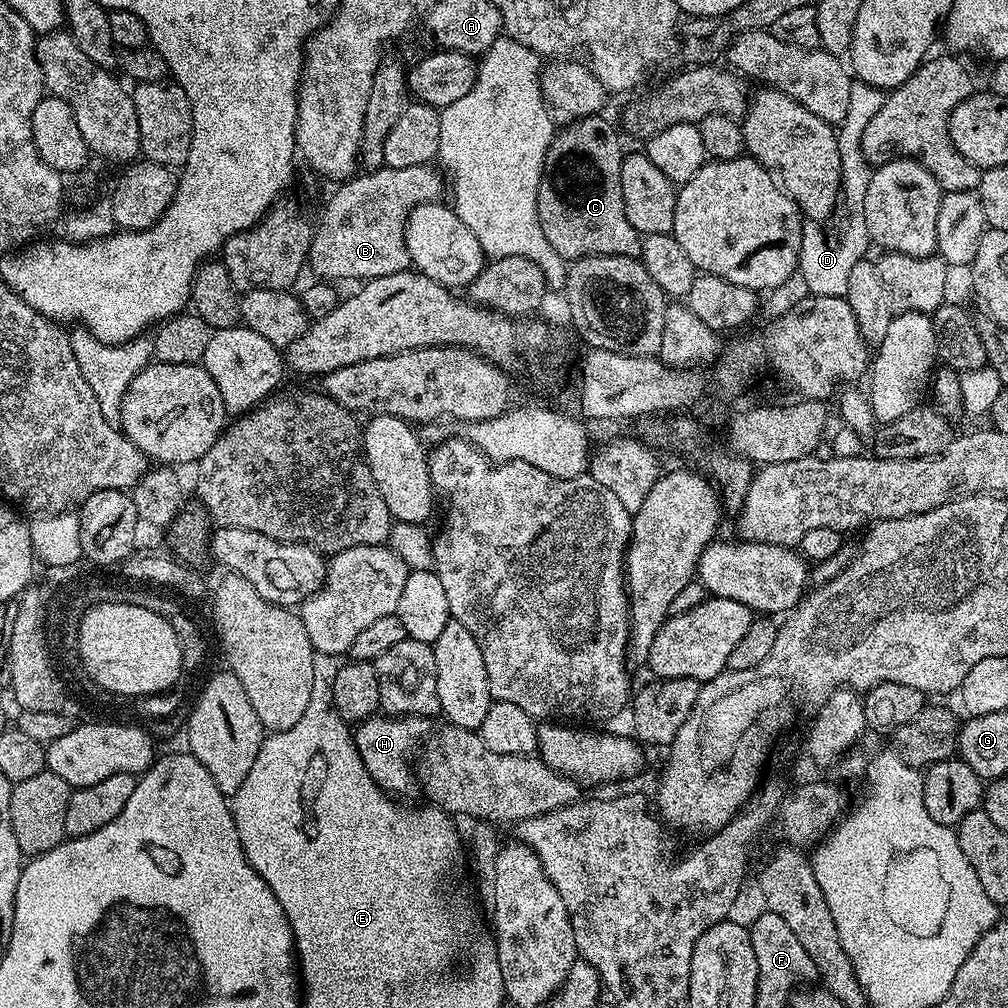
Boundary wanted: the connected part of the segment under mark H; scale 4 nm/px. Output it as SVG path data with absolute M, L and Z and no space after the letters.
M377 714L368 720L361 720L355 725L356 749L370 778L374 778L374 782L379 786L381 792L396 797L406 795L411 790L412 784L414 788L414 757L421 751L425 741L429 739L428 724L429 721L423 716Z

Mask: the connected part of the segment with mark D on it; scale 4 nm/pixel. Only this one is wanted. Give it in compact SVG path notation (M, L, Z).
M853 83L850 94L850 110L846 110L846 118L838 126L836 141L840 151L840 194L838 215L835 217L836 233L827 236L821 225L816 222L805 223L802 230L802 246L800 247L800 262L798 265L799 279L804 279L807 291L813 296L847 297L850 286L850 270L859 260L869 255L870 241L866 230L864 203L866 189L870 186L870 178L874 171L868 163L862 150L862 134L866 134L866 126L878 110L882 110L886 92L883 88L875 88L869 84Z

